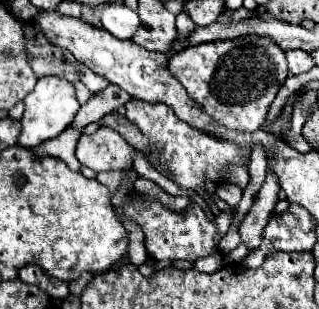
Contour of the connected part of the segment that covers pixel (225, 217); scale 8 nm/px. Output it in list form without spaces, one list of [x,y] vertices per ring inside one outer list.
[[[229,208],[229,210],[225,210],[225,212],[221,212],[217,218],[215,218],[215,224],[217,224],[217,228],[219,228],[219,236],[222,238],[225,236],[225,232],[229,230],[229,222],[233,220],[233,214],[235,214],[235,208]]]

